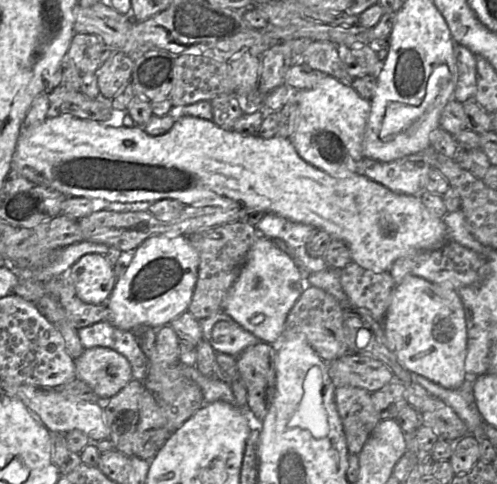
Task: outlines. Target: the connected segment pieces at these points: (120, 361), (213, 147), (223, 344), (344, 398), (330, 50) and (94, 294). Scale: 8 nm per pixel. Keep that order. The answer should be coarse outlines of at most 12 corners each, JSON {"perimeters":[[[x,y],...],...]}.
{"perimeters":[[[102,346],[75,358],[75,377],[102,401],[133,379],[128,359]],[[65,114],[12,172],[112,203],[232,200],[389,272],[441,247],[419,195],[333,177],[289,138]],[[223,311],[198,321],[216,353],[260,341]],[[339,386],[334,399],[348,452],[381,421],[371,393]],[[313,41],[305,64],[351,85],[352,78],[331,41]],[[105,255],[68,271],[76,296],[106,304],[117,277]]]}

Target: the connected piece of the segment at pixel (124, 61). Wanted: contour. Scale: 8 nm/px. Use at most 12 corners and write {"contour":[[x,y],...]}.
{"contour":[[114,52],[95,71],[111,101],[131,81],[132,57]]}

